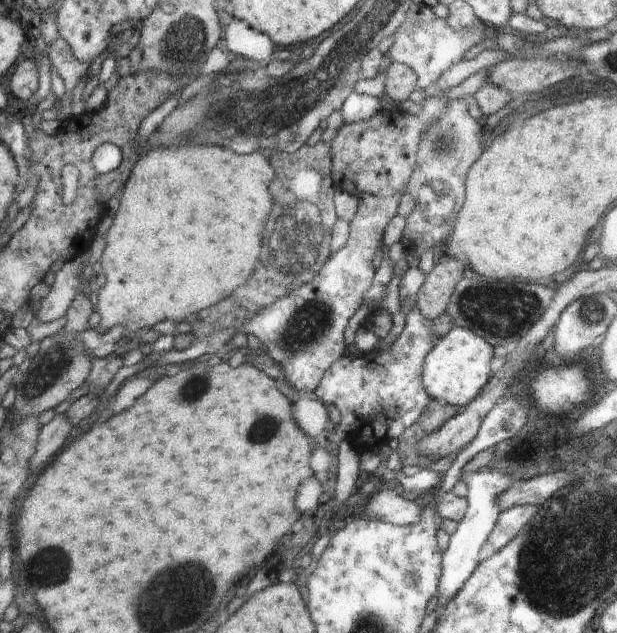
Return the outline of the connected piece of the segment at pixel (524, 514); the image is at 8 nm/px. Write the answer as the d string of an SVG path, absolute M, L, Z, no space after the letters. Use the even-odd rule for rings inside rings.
M537 505L515 506L502 511L497 518L497 523L488 537L488 544L494 550L500 550L508 544L528 524L536 514Z

